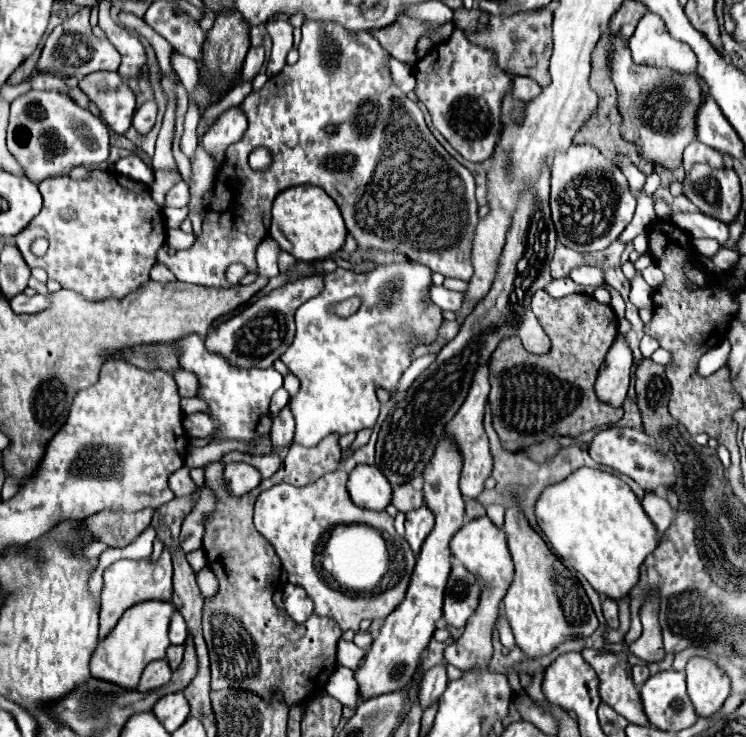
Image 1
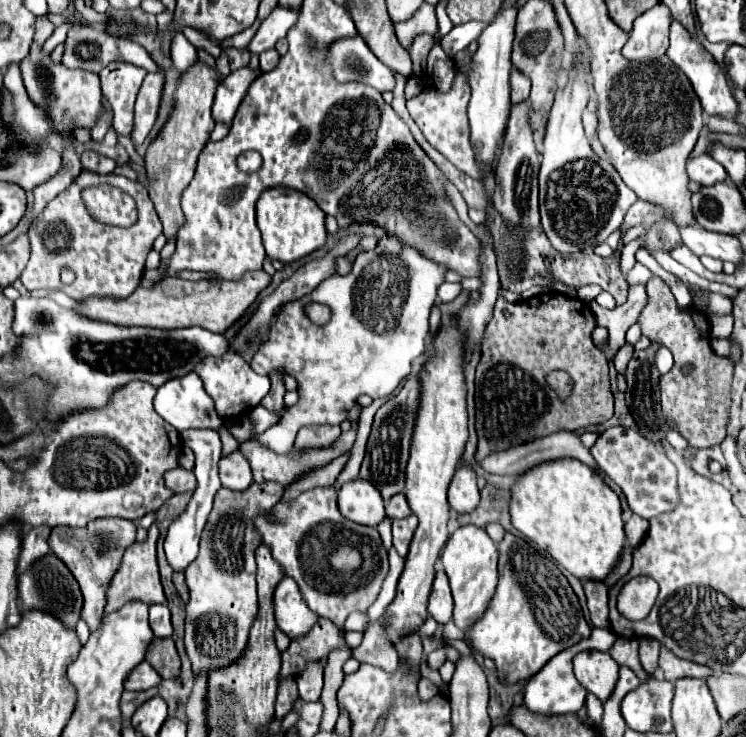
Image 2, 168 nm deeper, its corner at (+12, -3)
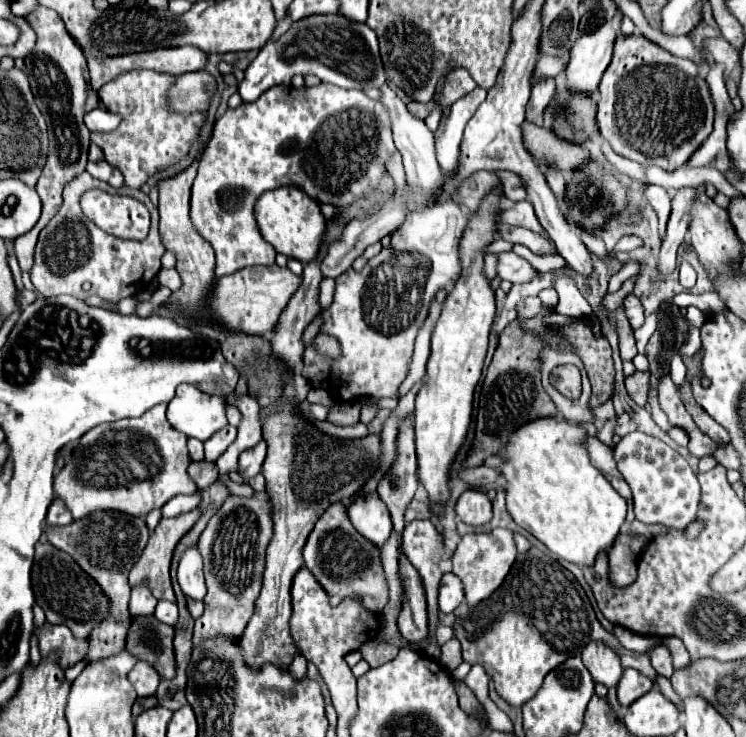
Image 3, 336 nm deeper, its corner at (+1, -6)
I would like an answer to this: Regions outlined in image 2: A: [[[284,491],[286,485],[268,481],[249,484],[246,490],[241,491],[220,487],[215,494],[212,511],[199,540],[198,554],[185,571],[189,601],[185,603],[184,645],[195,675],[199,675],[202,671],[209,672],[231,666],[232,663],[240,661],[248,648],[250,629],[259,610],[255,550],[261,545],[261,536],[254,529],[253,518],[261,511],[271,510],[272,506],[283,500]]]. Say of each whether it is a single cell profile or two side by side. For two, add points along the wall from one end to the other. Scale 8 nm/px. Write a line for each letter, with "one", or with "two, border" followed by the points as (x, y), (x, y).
A: one

